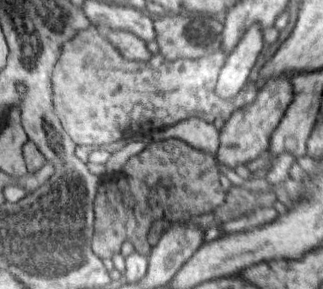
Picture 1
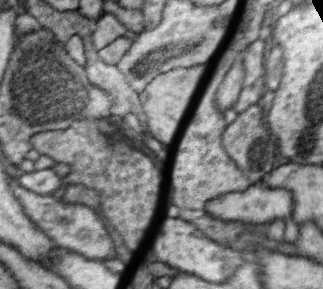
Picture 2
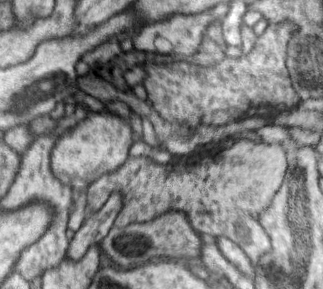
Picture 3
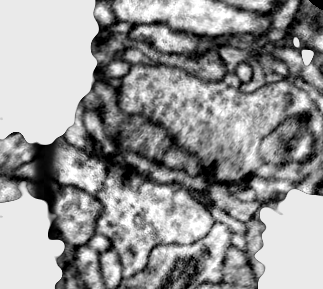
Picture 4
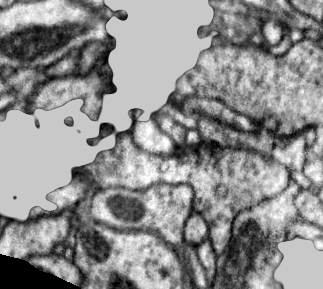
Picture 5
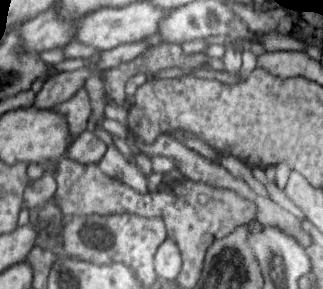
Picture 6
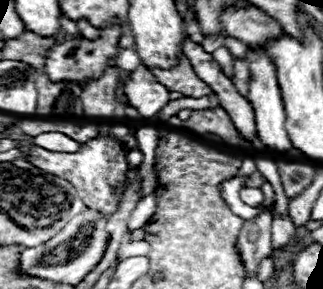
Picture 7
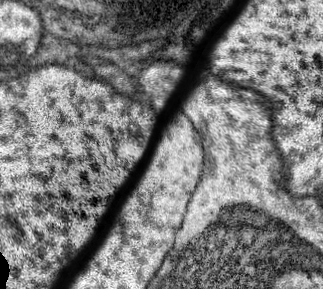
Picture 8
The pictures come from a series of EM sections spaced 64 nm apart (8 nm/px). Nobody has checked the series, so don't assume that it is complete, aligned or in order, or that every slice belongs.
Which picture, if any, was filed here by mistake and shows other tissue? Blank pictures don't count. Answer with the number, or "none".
8

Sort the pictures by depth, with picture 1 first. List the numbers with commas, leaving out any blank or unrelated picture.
1, 2, 3, 4, 5, 6, 7

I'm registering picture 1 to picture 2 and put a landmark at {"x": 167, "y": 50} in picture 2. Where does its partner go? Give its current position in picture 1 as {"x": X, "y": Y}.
{"x": 39, "y": 109}

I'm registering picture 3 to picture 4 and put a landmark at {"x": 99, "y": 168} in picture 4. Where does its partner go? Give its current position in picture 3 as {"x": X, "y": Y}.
{"x": 175, "y": 177}

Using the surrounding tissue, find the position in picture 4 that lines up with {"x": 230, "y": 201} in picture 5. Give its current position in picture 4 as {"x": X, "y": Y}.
{"x": 146, "y": 233}

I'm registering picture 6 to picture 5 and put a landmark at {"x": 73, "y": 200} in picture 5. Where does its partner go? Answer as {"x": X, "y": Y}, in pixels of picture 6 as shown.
{"x": 43, "y": 237}

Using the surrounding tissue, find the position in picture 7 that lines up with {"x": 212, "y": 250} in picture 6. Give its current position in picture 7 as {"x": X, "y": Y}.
{"x": 67, "y": 181}

